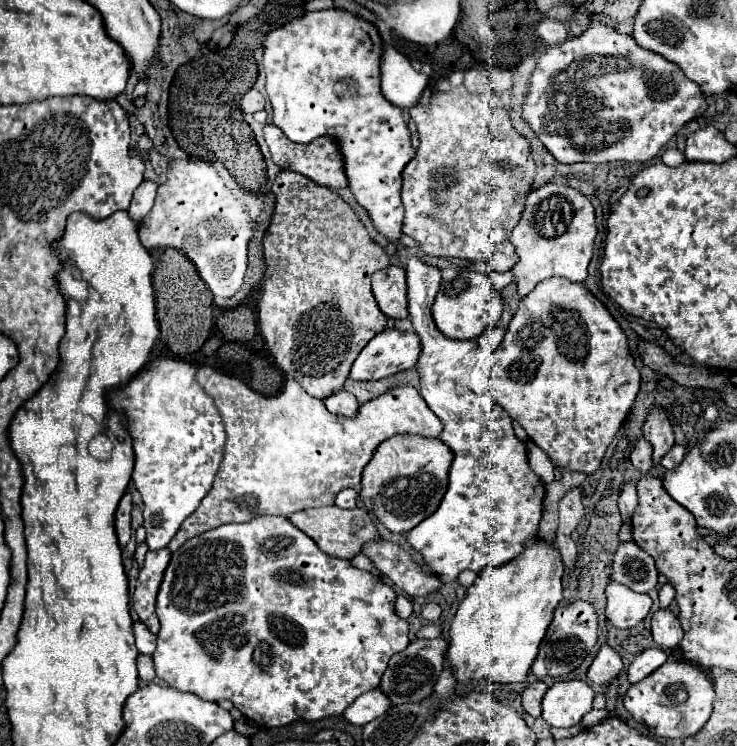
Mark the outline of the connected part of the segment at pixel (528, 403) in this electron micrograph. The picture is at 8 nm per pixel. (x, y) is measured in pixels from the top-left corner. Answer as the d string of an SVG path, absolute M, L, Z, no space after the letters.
M558 278L544 280L542 284L538 284L538 288L534 288L534 292L530 292L528 296L524 296L520 300L518 312L510 320L506 336L504 336L500 348L496 350L496 364L492 366L492 372L490 372L490 386L488 377L489 373L469 373L468 378L471 378L472 381L468 381L468 388L474 390L476 394L492 394L496 398L496 402L508 412L508 416L512 420L516 420L528 432L528 438L548 454L554 468L574 470L574 472L584 472L584 474L592 474L592 472L596 472L600 468L600 462L604 458L606 448L610 446L610 442L614 440L614 436L620 430L622 422L626 420L626 416L628 416L628 412L630 412L630 408L634 404L634 398L636 398L636 394L640 390L640 372L634 366L634 356L630 354L628 338L622 332L622 328L618 326L618 322L610 316L610 312L604 308L604 304L598 298L594 298L582 284L570 284L570 280L558 280Z

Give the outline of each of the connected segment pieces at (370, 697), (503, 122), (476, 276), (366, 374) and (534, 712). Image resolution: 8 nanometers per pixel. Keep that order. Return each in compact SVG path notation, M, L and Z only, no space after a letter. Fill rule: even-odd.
M376 688L376 690L364 692L362 696L358 696L358 698L354 700L354 704L352 704L350 708L346 708L344 718L346 718L350 724L364 726L364 724L368 724L370 720L382 716L388 708L390 708L390 700L386 698L386 694L384 694L380 688Z
M438 80L436 84L432 84L432 86L428 86L426 88L426 92L422 94L422 100L410 110L410 116L412 116L412 122L416 124L416 128L418 128L418 134L420 134L420 146L418 146L418 152L416 152L416 156L406 164L406 168L404 168L404 172L402 172L402 204L404 204L404 210L406 210L406 216L404 216L404 232L410 236L410 238L414 238L416 242L418 242L418 246L420 246L420 250L424 252L424 254L428 254L428 256L438 256L438 258L462 258L462 260L472 260L472 262L476 262L476 260L490 260L494 254L496 254L496 262L488 262L488 264L492 264L490 268L492 270L498 270L498 272L504 272L504 270L510 270L512 268L512 264L516 264L516 260L518 260L518 256L516 256L516 252L514 252L514 248L512 248L512 244L510 244L510 240L508 240L508 232L510 232L510 210L514 208L514 204L518 202L518 198L522 196L522 194L526 194L528 192L528 188L530 188L530 184L532 184L532 178L534 178L534 162L532 162L532 156L530 156L530 146L528 146L528 142L512 128L512 124L510 124L510 118L508 118L508 110L504 108L504 104L500 102L500 98L498 96L494 96L494 94L472 94L472 92L468 92L464 86L450 86L450 82L448 80ZM446 202L456 202L456 204L460 204L460 208L458 210L462 210L462 216L460 216L460 220L442 220L442 212L444 212L444 208L446 208Z
M460 270L452 280L442 280L440 290L436 294L432 316L436 320L438 330L454 340L476 340L488 328L492 328L502 314L502 298L492 286L490 278L480 272Z
M384 330L374 336L356 358L350 376L358 380L380 380L412 368L420 356L416 332Z
M536 680L536 682L532 682L532 684L522 692L522 706L524 706L524 710L526 710L530 716L534 716L534 718L540 716L540 702L542 702L542 696L544 696L546 690L548 690L548 684L542 682L542 680Z

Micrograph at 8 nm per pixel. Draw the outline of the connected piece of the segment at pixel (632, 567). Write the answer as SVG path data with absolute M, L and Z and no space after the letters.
M620 542L612 562L612 580L638 593L648 593L656 586L654 560L634 542Z

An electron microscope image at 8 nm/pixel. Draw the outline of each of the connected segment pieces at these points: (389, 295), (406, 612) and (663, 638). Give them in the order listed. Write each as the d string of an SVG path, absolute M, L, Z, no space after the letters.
M390 264L372 274L372 292L380 310L388 318L408 318L406 272L402 266Z
M398 594L398 598L396 598L396 612L398 612L398 616L408 618L412 614L412 600L408 596L404 596L404 594Z
M656 610L654 618L650 620L650 630L652 630L654 642L662 650L676 648L680 644L680 640L684 638L682 624L678 622L678 618L670 610Z

